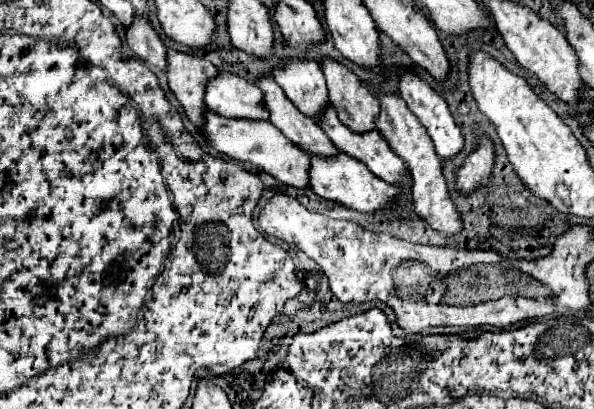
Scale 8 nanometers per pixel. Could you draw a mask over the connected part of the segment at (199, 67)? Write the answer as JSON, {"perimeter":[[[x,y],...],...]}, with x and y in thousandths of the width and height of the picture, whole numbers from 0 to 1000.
{"perimeter":[[[290,117],[279,127],[283,210],[296,244],[306,254],[306,264],[313,269],[316,293],[330,308],[340,303],[340,274],[347,264],[343,210],[350,191],[364,181],[367,166],[333,132],[303,127]]]}

